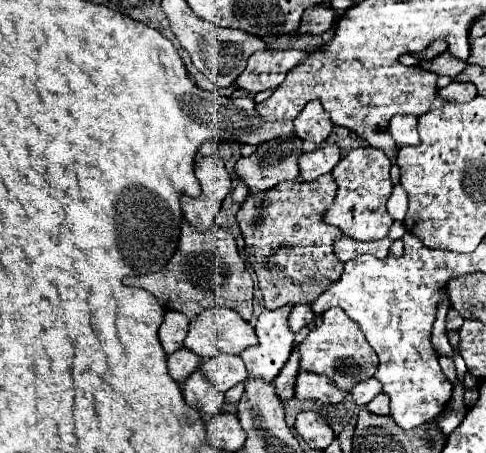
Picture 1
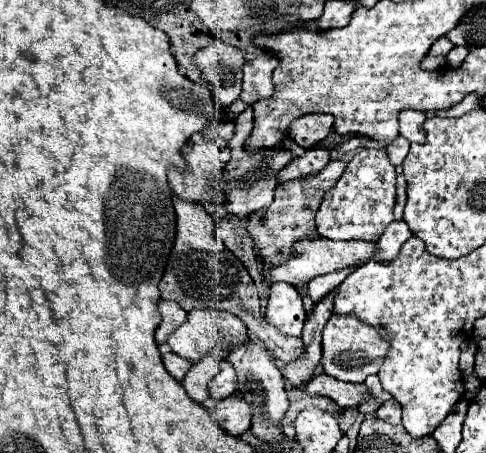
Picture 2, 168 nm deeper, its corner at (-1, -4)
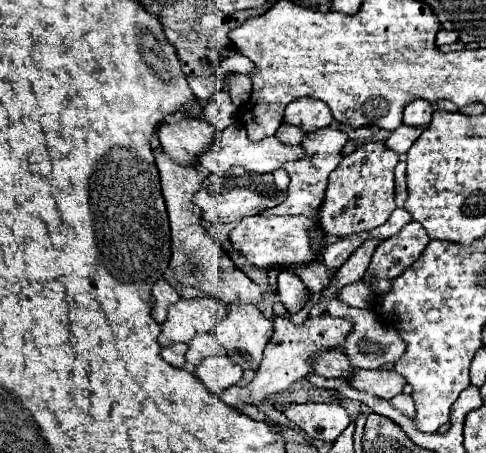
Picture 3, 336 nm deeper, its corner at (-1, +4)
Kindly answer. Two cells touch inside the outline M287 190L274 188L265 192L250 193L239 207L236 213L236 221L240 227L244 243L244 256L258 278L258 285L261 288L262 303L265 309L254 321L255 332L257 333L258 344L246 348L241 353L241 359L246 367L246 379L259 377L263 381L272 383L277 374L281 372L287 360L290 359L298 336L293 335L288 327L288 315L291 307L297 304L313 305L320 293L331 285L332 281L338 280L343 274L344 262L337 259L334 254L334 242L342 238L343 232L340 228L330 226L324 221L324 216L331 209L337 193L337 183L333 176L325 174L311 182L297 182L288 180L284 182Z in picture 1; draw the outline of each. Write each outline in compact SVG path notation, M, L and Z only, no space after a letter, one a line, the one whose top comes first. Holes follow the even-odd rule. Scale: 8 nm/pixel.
M325 174L320 176L315 180L311 180L311 182L297 182L296 180L288 180L284 182L284 186L287 186L287 190L279 190L281 187L274 188L272 190L268 190L265 192L258 193L250 193L247 198L245 198L244 202L239 207L239 212L236 213L236 221L240 227L242 239L241 241L244 243L244 256L245 260L248 261L252 268L254 269L255 274L258 278L258 285L261 288L260 292L262 293L262 303L265 306L266 310L276 310L276 308L281 308L282 306L296 306L297 304L308 304L313 305L313 302L317 300L320 293L324 292L324 289L331 285L332 281L338 280L343 274L344 262L337 259L337 256L334 254L334 242L339 238L342 238L343 232L341 232L340 228L336 228L330 226L324 221L324 216L329 209L331 209L333 202L335 201L335 196L337 193L337 183L333 179L333 176L329 174Z
M288 305L276 308L276 310L264 309L260 316L255 319L254 328L257 333L258 344L246 348L241 353L241 359L243 359L247 371L246 379L259 377L263 381L272 383L277 374L283 369L283 366L285 366L285 363L287 363L287 360L290 359L298 340L298 336L293 335L288 327L288 315L291 307Z

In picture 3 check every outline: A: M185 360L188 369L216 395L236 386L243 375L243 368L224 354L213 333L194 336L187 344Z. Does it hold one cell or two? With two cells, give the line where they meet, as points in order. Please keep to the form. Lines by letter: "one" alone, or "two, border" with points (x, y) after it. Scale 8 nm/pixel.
A: two, border (223, 354), (206, 357), (194, 370)

